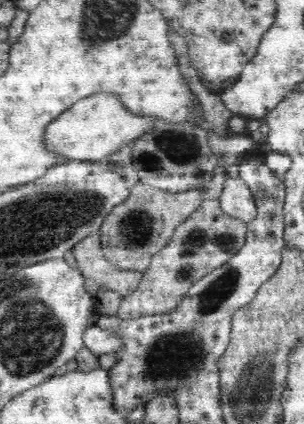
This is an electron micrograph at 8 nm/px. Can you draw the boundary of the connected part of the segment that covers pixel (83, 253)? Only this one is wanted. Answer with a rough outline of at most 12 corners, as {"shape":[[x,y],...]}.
{"shape":[[100,230],[74,246],[76,273],[100,289],[130,296],[143,273],[116,269],[104,257]]}

